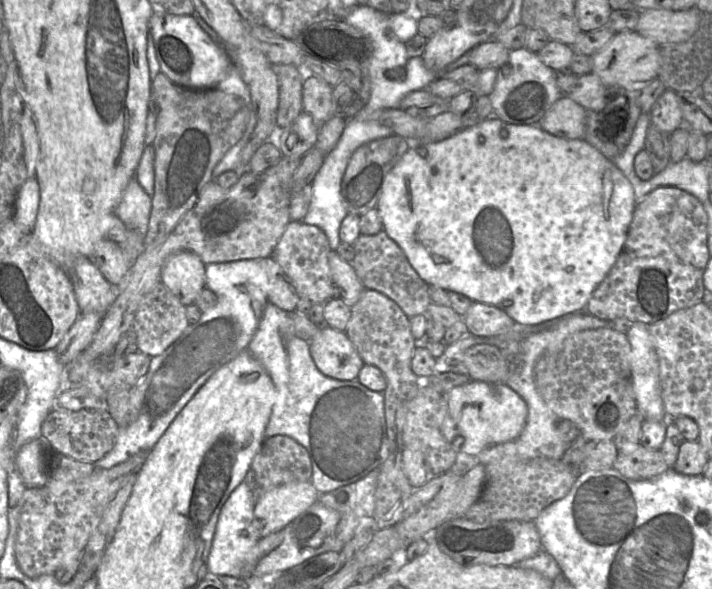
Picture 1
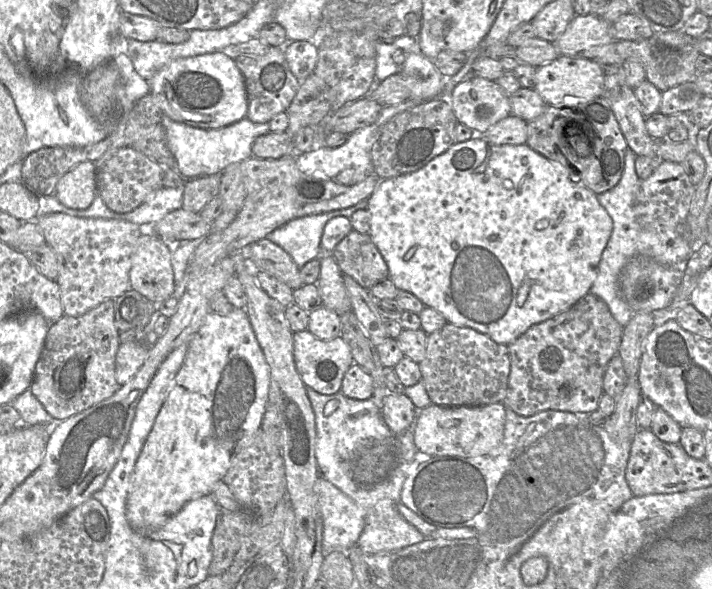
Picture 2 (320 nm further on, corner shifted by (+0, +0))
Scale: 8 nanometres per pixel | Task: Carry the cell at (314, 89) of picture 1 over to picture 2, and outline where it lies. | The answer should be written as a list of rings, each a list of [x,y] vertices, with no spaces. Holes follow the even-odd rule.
[[[307,40],[295,41],[284,50],[290,71],[300,81],[314,72],[318,53],[318,47]]]

